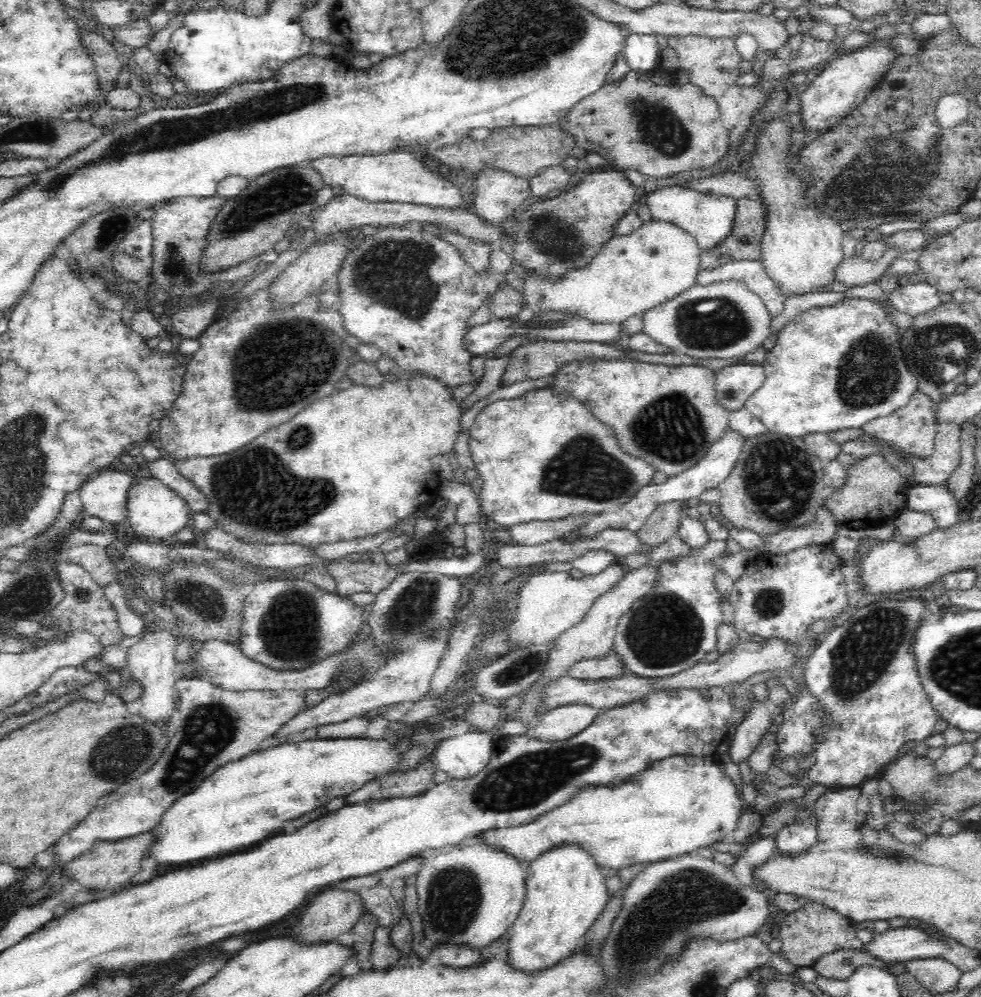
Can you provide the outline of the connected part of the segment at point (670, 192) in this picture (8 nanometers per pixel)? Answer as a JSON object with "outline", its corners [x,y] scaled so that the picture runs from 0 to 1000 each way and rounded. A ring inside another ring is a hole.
{"outline":[[[685,187],[665,193],[655,199],[664,211],[665,220],[690,225],[709,238],[716,254],[729,252],[749,231],[751,199],[730,194],[712,193],[704,188]]]}

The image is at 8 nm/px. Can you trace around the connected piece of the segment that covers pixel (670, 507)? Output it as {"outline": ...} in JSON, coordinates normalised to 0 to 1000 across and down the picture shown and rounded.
{"outline":[[[692,502],[671,506],[663,514],[656,528],[649,532],[652,542],[661,546],[673,546],[684,538],[692,538],[693,521],[698,512],[698,504]]]}

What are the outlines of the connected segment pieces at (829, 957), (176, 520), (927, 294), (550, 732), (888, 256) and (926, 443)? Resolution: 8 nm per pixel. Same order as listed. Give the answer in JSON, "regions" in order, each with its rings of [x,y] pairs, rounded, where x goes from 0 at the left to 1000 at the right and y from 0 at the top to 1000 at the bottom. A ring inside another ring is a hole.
{"regions":[[[[856,952],[855,954],[850,954],[844,957],[840,957],[840,959],[835,960],[835,962],[829,967],[828,970],[830,973],[832,973],[832,975],[835,977],[834,979],[836,980],[849,981],[852,983],[860,983],[860,981],[864,979],[864,977],[869,975],[869,973],[873,971],[874,968],[877,967],[891,967],[895,970],[899,969],[900,971],[907,973],[910,977],[915,977],[924,974],[922,969],[919,969],[919,965],[913,965],[912,969],[904,971],[897,963],[887,962],[885,961],[884,956],[874,954],[871,952],[864,952],[864,953]]],[[[147,478],[137,482],[130,494],[129,509],[133,528],[145,538],[174,540],[186,530],[196,527],[197,517],[191,503],[159,478]]],[[[942,282],[915,285],[913,289],[902,293],[907,305],[922,315],[940,315],[958,305],[959,292]]],[[[601,706],[571,707],[551,718],[550,727],[539,739],[554,743],[577,742],[596,732],[610,717],[610,710]]],[[[902,245],[900,257],[894,261],[881,261],[879,257],[871,255],[869,259],[860,259],[854,268],[853,277],[855,283],[863,288],[881,287],[885,283],[897,279],[909,265],[911,261],[918,259],[922,250],[917,250],[916,245]]],[[[933,392],[928,395],[926,404],[909,415],[902,418],[895,418],[883,424],[878,430],[887,437],[903,442],[916,452],[930,459],[944,459],[950,453],[952,443],[952,425],[955,421],[955,413],[958,405],[952,403],[946,394]]]]}

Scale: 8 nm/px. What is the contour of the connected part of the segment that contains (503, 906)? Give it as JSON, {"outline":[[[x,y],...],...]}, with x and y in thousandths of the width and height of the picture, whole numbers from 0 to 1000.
{"outline":[[[485,845],[456,850],[442,861],[430,863],[423,891],[433,939],[438,943],[495,949],[517,935],[530,919],[537,896],[537,867],[504,847],[497,845],[487,845],[487,849],[483,847]]]}

